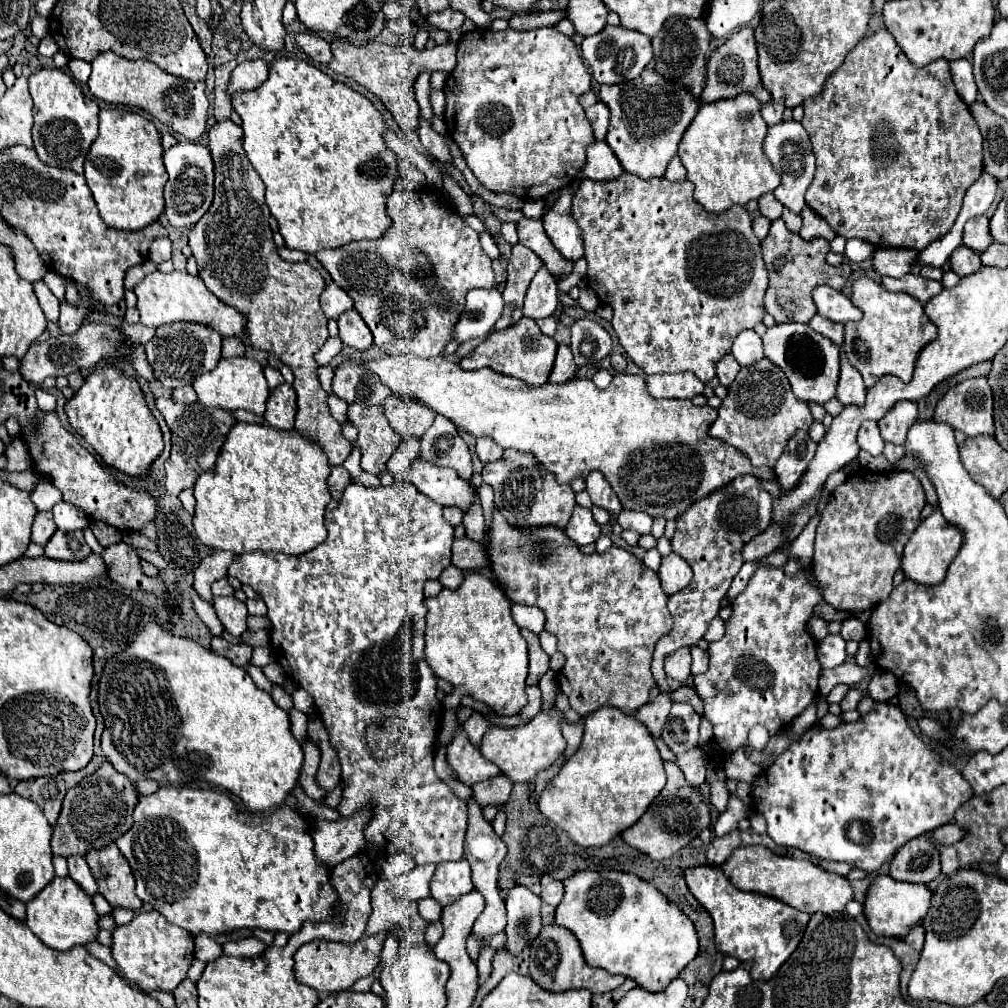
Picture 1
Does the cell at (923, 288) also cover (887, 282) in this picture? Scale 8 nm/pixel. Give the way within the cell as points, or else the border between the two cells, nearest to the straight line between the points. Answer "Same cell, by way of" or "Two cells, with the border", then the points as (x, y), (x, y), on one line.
Same cell, by way of (905, 285)

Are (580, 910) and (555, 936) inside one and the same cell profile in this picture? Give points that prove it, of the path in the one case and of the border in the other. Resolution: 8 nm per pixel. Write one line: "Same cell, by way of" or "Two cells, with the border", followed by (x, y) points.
Two cells, with the border (554, 924), (560, 925), (573, 933), (577, 938), (587, 965), (603, 968), (609, 973), (623, 975), (626, 978)

